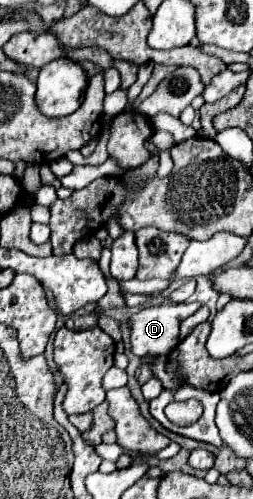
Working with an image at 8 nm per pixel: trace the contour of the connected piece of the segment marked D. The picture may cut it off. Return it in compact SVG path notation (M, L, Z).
M162 304L144 308L130 318L132 354L168 354L178 344L180 322L192 316L202 304Z

